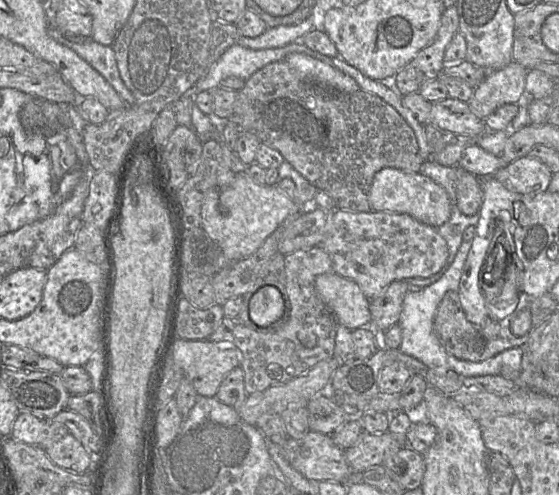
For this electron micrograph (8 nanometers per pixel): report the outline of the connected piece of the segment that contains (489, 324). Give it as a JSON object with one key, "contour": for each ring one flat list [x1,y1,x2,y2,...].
{"contour":[[457,290,448,291,443,296,435,314,433,327,441,345,448,353,472,362,484,361,509,348,524,347,530,334,529,332,526,335,517,336,512,332,512,327,518,330,519,328,510,322,508,309,505,309,505,315,502,318,498,318,497,314,481,324,469,322,462,309]]}

